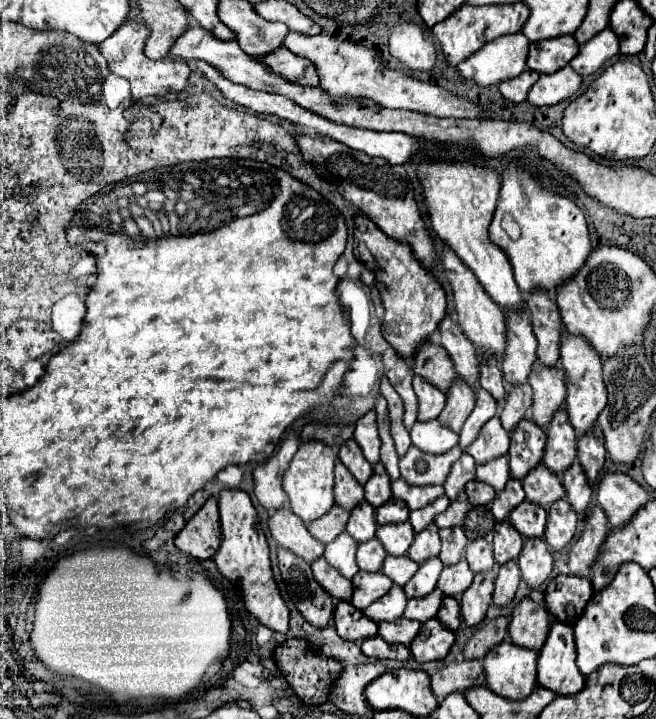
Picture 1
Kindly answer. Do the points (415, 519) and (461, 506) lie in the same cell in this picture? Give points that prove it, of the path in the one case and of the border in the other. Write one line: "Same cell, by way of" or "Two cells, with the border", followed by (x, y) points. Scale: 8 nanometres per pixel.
Two cells, with the border (434, 523), (436, 516), (439, 516), (442, 512), (445, 512), (448, 509), (448, 506), (451, 504), (451, 501)

